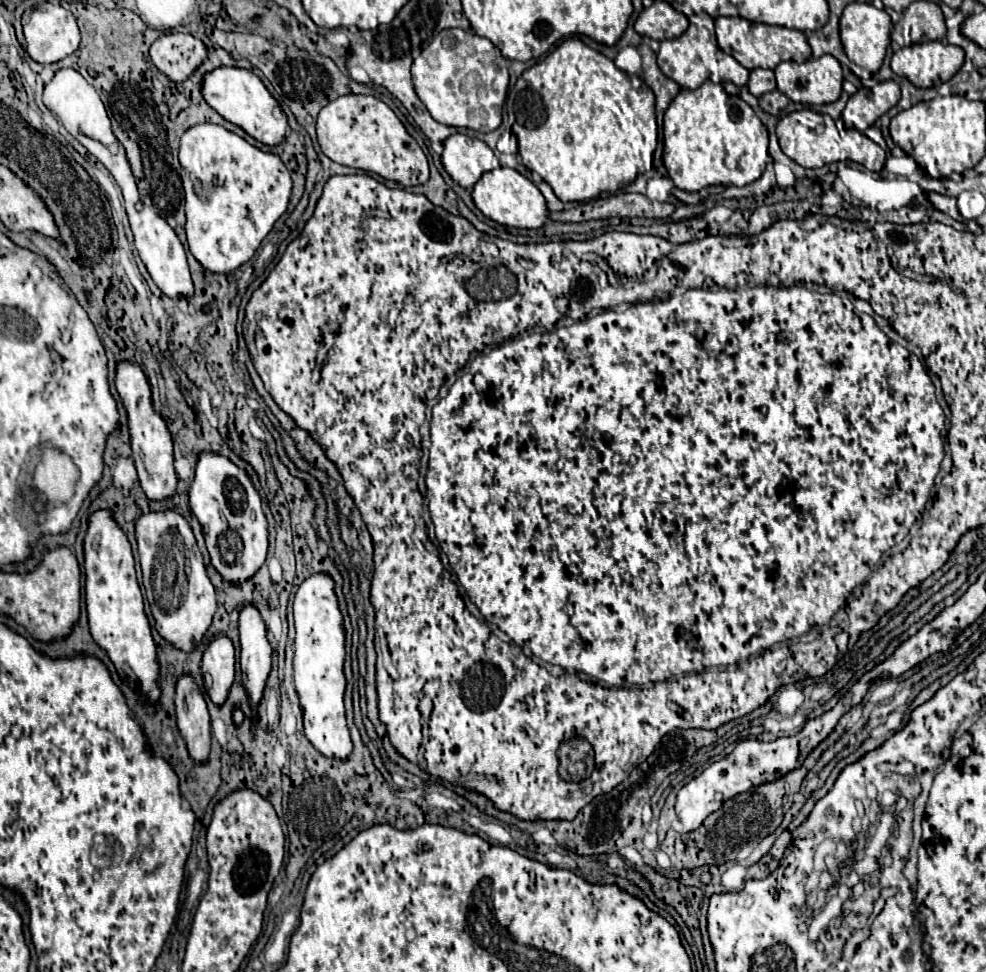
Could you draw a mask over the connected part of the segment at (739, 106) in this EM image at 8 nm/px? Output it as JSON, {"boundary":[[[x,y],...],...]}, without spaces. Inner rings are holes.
{"boundary":[[[711,80],[703,82],[697,90],[681,90],[673,104],[669,104],[663,120],[663,162],[669,172],[669,178],[675,182],[677,188],[695,192],[711,184],[723,186],[745,186],[761,178],[765,166],[773,162],[768,152],[768,131],[761,120],[755,116],[753,108],[743,102],[739,96],[729,96],[723,84],[715,84]]]}

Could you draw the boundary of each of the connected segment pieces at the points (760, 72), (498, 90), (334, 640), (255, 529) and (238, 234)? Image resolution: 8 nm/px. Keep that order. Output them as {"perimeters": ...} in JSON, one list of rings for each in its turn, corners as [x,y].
{"perimeters":[[[[757,68],[757,70],[751,70],[751,76],[749,76],[749,82],[747,82],[747,88],[753,96],[761,96],[765,92],[771,92],[775,90],[775,74],[773,70],[763,70],[763,68]]],[[[461,28],[443,30],[413,60],[411,74],[419,100],[427,106],[437,122],[455,128],[469,128],[475,132],[491,132],[501,126],[501,110],[509,88],[509,72],[507,60],[491,40]]],[[[327,574],[309,576],[295,594],[293,616],[295,616],[295,688],[299,692],[301,706],[305,710],[303,724],[307,740],[323,754],[347,760],[351,754],[351,738],[345,724],[343,692],[345,692],[345,630],[333,592],[335,582]]],[[[203,452],[199,454],[195,480],[189,490],[189,506],[203,528],[211,564],[221,578],[231,586],[253,578],[267,556],[267,520],[249,476],[229,458]]],[[[197,124],[181,136],[179,162],[187,170],[183,178],[187,240],[201,266],[225,274],[255,254],[273,224],[287,210],[291,176],[281,158],[251,146],[241,136],[217,124]]]]}

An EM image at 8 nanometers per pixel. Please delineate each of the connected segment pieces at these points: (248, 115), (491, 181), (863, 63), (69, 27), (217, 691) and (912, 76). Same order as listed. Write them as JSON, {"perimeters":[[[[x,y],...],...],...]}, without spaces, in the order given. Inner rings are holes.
{"perimeters":[[[[233,66],[215,68],[203,76],[201,92],[203,92],[205,102],[213,110],[217,110],[225,120],[243,128],[255,140],[259,140],[267,146],[275,146],[283,140],[283,136],[287,132],[287,118],[285,118],[279,102],[269,94],[265,84],[253,72],[243,70],[243,68],[233,68]]],[[[495,168],[485,172],[477,184],[471,190],[471,198],[475,206],[493,222],[499,222],[503,226],[513,228],[541,228],[547,220],[547,206],[545,198],[539,192],[539,188],[527,180],[523,174],[519,174],[513,168]]],[[[849,4],[845,6],[845,12],[841,14],[841,42],[845,46],[845,54],[849,58],[849,68],[859,78],[871,78],[875,72],[879,72],[883,58],[887,54],[889,46],[889,34],[891,34],[891,18],[885,10],[875,8],[873,4]]],[[[41,4],[35,10],[27,12],[23,16],[23,34],[27,44],[27,54],[39,62],[39,64],[51,64],[59,62],[67,56],[71,56],[79,48],[79,28],[69,10],[55,4]]],[[[227,636],[211,638],[203,654],[201,674],[211,702],[223,706],[235,678],[235,648]]],[[[935,40],[897,50],[891,58],[891,68],[919,88],[933,88],[947,82],[961,68],[963,60],[963,48]]]]}

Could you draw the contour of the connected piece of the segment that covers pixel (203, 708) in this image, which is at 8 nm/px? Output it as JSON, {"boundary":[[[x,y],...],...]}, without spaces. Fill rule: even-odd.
{"boundary":[[[181,676],[177,680],[177,726],[181,738],[187,744],[189,756],[197,764],[205,764],[211,750],[211,722],[207,704],[197,688],[197,684],[189,676]]]}

